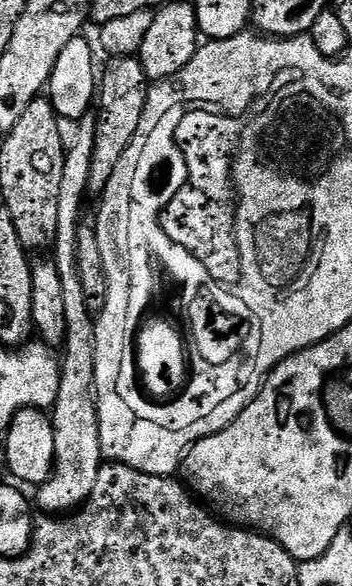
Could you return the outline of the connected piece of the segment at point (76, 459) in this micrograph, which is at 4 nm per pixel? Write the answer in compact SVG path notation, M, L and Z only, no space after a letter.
M90 111L77 122L75 138L66 149L61 170L61 191L57 193L57 234L53 259L61 274L61 287L65 289L67 341L62 347L64 356L61 356L59 366L59 389L50 415L54 432L54 466L46 483L36 489L37 502L35 501L42 513L54 516L74 511L87 500L96 486L97 474L105 458L101 450L98 403L95 398L97 329L89 306L85 306L85 290L81 290L81 278L77 278L77 230L83 214L83 196L88 193L94 137L95 112Z

